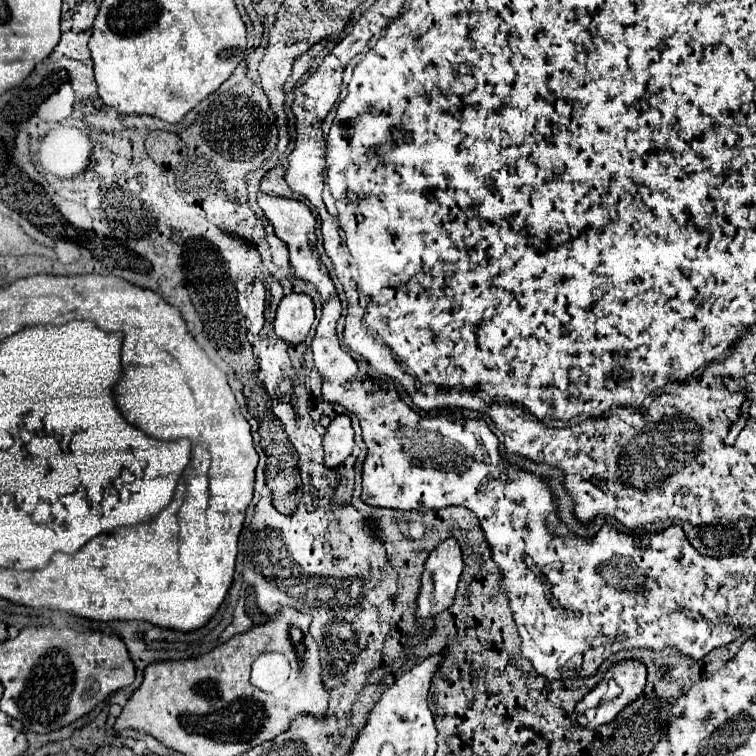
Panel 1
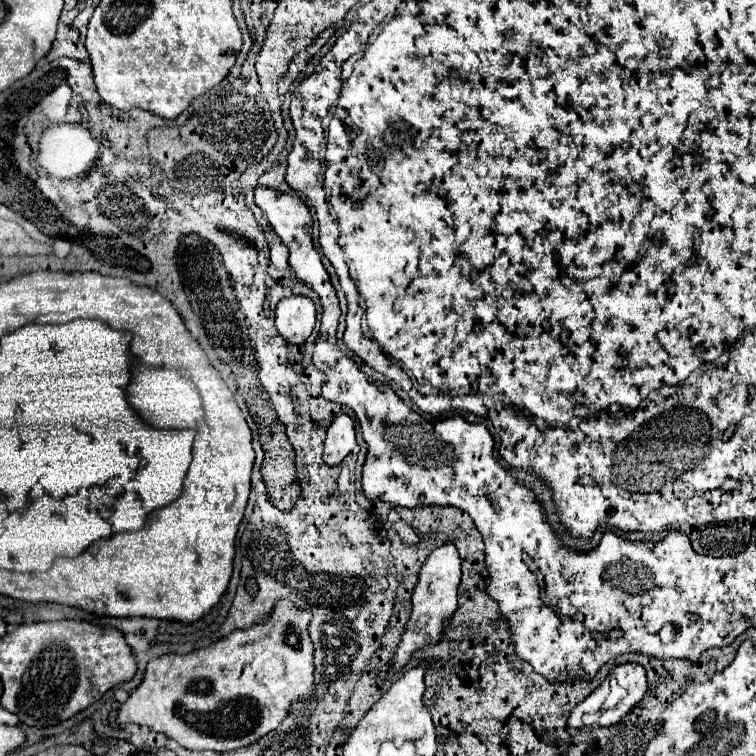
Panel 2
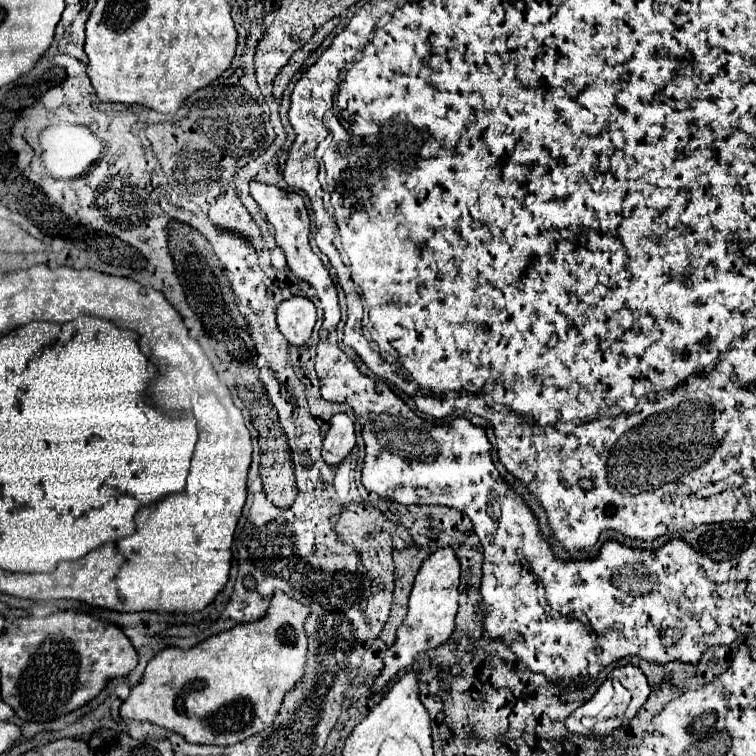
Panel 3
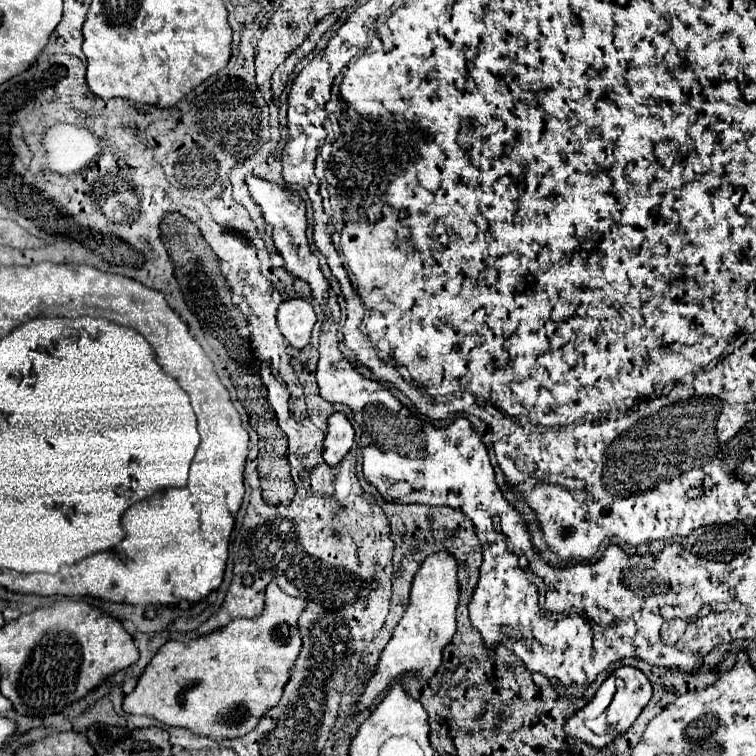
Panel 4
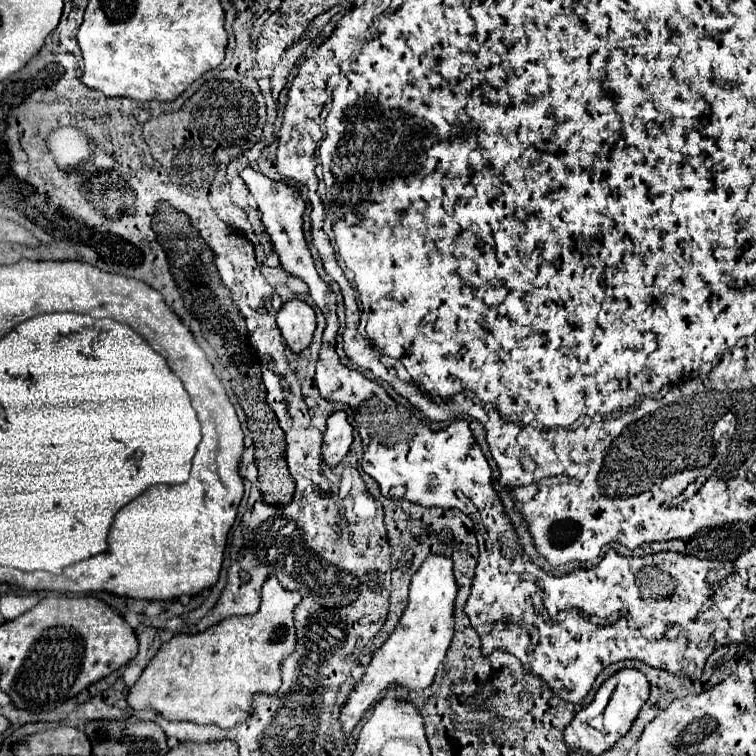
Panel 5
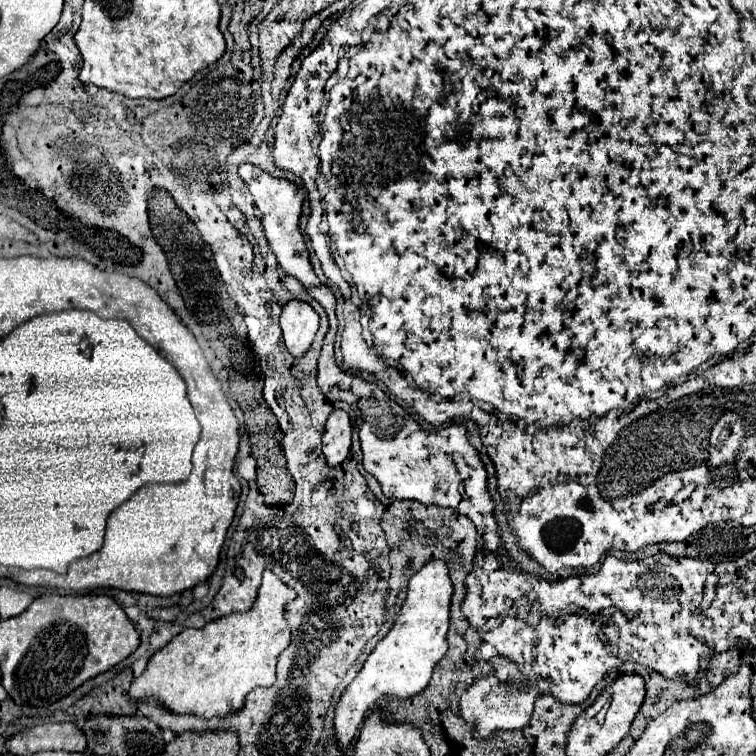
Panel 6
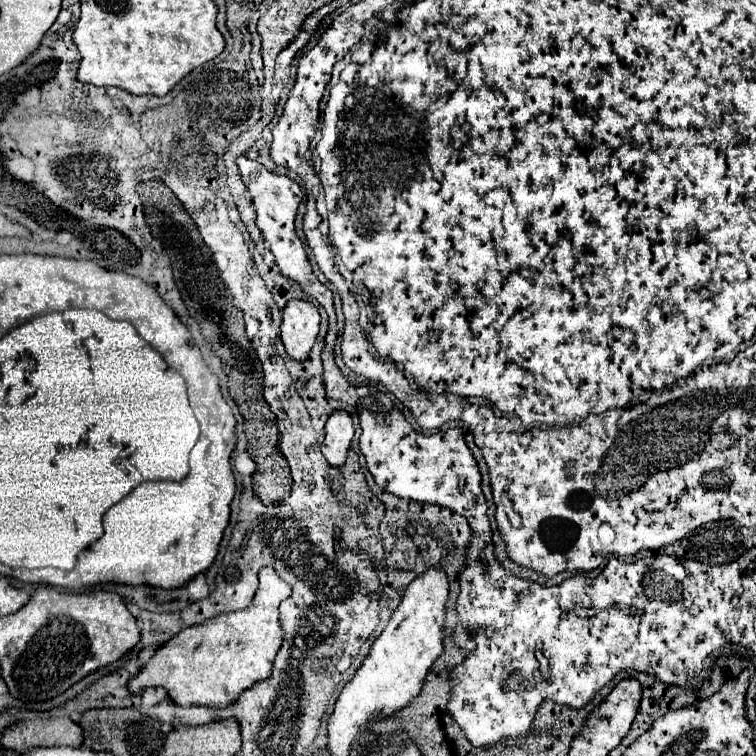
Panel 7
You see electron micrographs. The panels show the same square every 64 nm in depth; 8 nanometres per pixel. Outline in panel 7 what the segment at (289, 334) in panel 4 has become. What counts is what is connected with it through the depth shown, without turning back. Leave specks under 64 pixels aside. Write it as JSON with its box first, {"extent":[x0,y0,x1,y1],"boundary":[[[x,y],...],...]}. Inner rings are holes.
{"extent":[282,300,320,362],"boundary":[[[290,300],[282,310],[282,342],[290,358],[304,362],[316,342],[320,314],[306,300]]]}

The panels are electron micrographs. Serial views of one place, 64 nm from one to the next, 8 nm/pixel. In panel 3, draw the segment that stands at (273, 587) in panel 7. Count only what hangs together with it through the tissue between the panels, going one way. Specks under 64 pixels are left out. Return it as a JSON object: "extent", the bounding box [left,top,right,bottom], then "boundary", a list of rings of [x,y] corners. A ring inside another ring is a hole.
{"extent":[120,590,310,746],"boundary":[[[276,590],[264,618],[250,624],[236,624],[236,628],[214,634],[208,640],[188,650],[174,646],[164,648],[148,662],[140,684],[136,684],[130,696],[124,700],[120,708],[120,716],[154,722],[162,728],[178,732],[192,744],[226,746],[226,744],[236,744],[252,734],[258,734],[260,730],[272,724],[284,694],[300,680],[304,672],[304,662],[306,662],[304,620],[308,614],[310,608],[306,604],[300,604],[298,600],[286,596],[282,590]],[[262,664],[286,664],[284,678],[282,676],[272,678],[270,670],[264,670],[266,666]]]}

